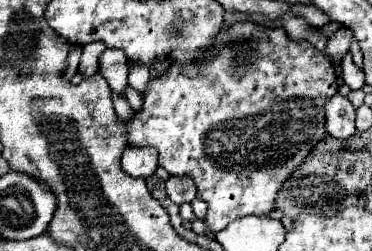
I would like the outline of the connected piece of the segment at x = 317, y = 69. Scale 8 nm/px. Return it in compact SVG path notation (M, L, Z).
M242 22L234 24L230 28L224 28L218 34L218 56L204 60L204 62L194 62L194 64L178 64L174 62L162 78L156 78L150 82L148 90L142 94L144 98L144 110L136 112L134 120L126 122L128 130L128 142L132 146L154 146L160 152L160 166L170 172L170 176L190 176L196 182L198 188L198 198L202 198L208 204L208 214L206 214L206 226L210 226L212 234L216 230L224 230L230 222L236 218L256 214L256 216L270 216L270 210L274 208L276 194L280 190L280 184L306 160L308 152L322 140L326 134L324 130L324 100L330 94L336 94L338 84L336 84L336 74L332 62L318 50L312 50L306 42L288 42L284 30L280 28L264 28L252 22Z

